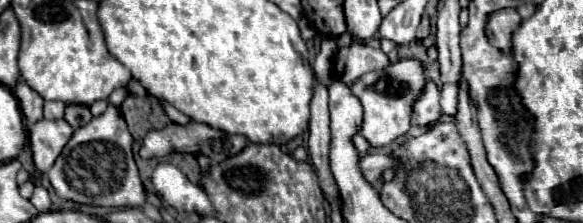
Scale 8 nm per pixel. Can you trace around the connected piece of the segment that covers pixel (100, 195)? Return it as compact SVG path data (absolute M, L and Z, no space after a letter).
M109 105L103 115L93 117L91 123L73 133L53 167L47 171L55 193L83 205L141 207L145 203L145 191L133 159L131 141L123 115L117 107Z

